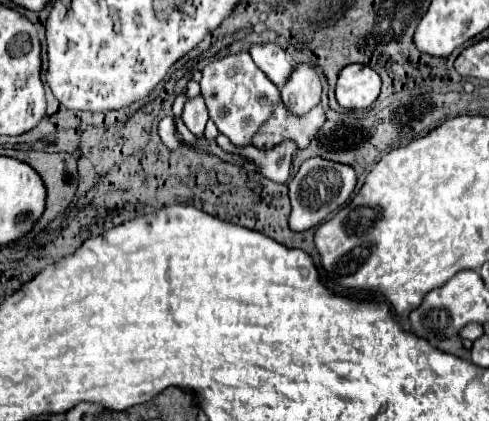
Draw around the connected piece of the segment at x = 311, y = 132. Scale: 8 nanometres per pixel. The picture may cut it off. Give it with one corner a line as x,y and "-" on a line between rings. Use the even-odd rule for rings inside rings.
278,103
272,115
266,119
266,123
252,137
252,145
274,147
282,139
292,139
296,141
298,149
304,149
318,133
318,129
324,125
324,121
326,117
322,105
316,105
312,111
304,115
294,115
284,107
284,103

